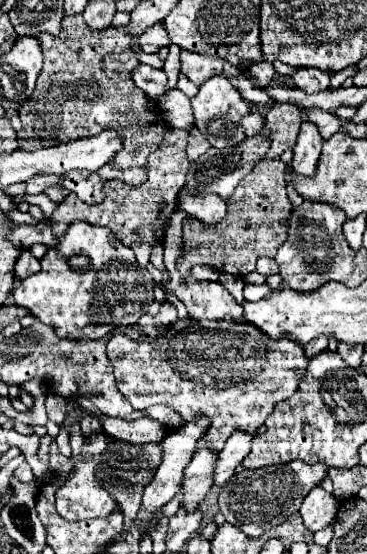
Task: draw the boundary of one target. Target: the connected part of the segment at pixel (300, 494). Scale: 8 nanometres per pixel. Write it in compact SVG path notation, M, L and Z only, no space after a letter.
M285 463L263 469L243 469L235 473L233 479L221 487L219 509L227 523L239 527L249 537L261 537L265 531L281 525L289 515L297 513L305 495L327 477L327 467L323 463Z

